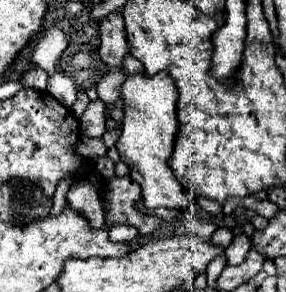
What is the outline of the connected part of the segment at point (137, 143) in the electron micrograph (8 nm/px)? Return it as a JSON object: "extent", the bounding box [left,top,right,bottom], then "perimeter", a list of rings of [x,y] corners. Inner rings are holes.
{"extent":[116,73,194,209],"perimeter":[[[158,73],[154,77],[130,75],[122,85],[122,97],[126,103],[124,125],[116,149],[120,151],[120,159],[130,167],[130,177],[142,187],[144,205],[148,209],[194,209],[194,201],[188,197],[186,189],[182,189],[182,185],[174,179],[168,167],[168,157],[172,155],[174,139],[178,133],[176,83],[170,79],[168,73]]]}

